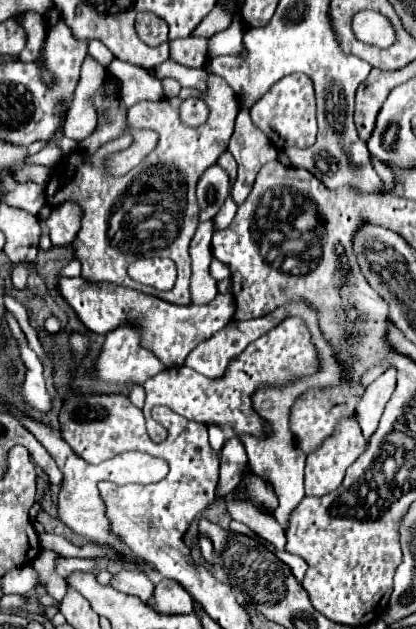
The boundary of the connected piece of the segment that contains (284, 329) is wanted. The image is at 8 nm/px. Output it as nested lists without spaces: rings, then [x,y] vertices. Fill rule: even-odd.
[[[288,318],[278,324],[278,328],[270,330],[270,334],[264,334],[246,350],[230,362],[226,368],[226,374],[222,378],[206,378],[192,368],[168,368],[150,378],[146,388],[146,406],[142,412],[146,419],[146,429],[152,442],[164,442],[167,437],[166,429],[151,416],[152,406],[168,406],[176,414],[190,418],[192,422],[202,424],[216,424],[224,430],[228,430],[230,436],[240,438],[242,434],[250,436],[268,436],[270,426],[268,422],[254,410],[252,396],[256,390],[272,386],[272,388],[286,388],[294,384],[302,376],[310,376],[320,370],[318,352],[314,344],[310,342],[310,330],[306,330],[306,324],[302,318]]]

